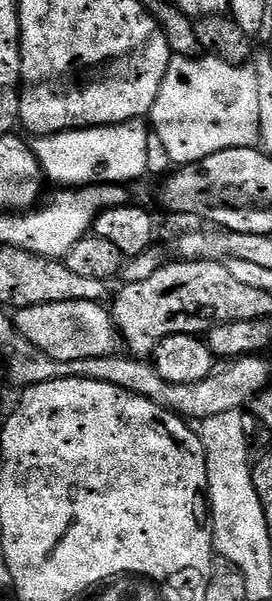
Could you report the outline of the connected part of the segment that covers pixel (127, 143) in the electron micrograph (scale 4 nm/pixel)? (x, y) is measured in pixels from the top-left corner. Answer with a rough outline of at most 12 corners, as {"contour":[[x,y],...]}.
{"contour":[[147,121],[41,134],[45,179],[123,186],[147,175]]}

